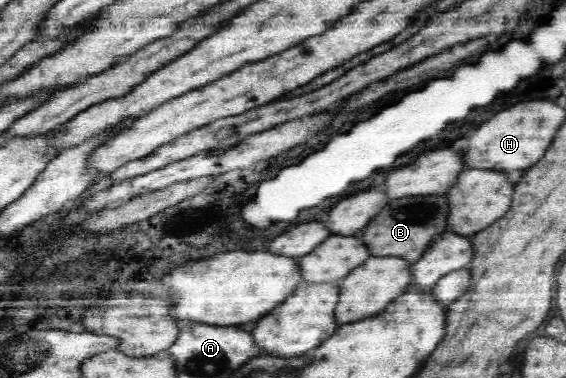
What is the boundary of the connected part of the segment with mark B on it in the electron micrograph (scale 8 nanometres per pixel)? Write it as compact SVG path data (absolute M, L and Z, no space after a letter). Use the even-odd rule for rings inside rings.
M430 194L428 198L396 198L383 206L364 227L359 237L364 240L368 253L376 257L399 257L408 263L416 263L428 248L424 242L433 242L434 234L444 233L444 198L440 194Z

